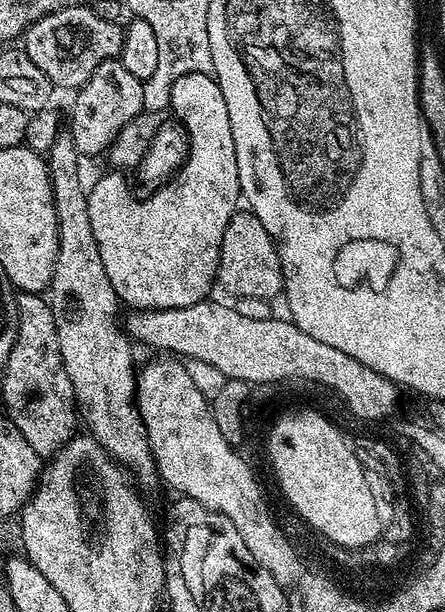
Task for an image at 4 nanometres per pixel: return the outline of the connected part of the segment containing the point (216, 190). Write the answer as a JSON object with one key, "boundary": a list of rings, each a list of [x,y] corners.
{"boundary":[[[186,73],[178,77],[172,86],[172,101],[170,111],[173,116],[182,117],[182,122],[189,135],[189,153],[180,170],[172,178],[162,185],[152,195],[139,198],[134,194],[133,188],[123,179],[123,174],[104,175],[93,187],[87,188],[88,216],[90,217],[90,230],[94,233],[94,241],[98,245],[98,253],[102,257],[102,266],[106,268],[106,277],[110,277],[110,285],[114,285],[114,293],[117,300],[125,308],[137,311],[165,311],[166,309],[182,309],[195,303],[203,303],[209,298],[208,295],[216,283],[216,270],[220,260],[220,246],[222,237],[226,233],[226,225],[230,225],[232,216],[236,214],[242,203],[240,182],[238,181],[238,157],[234,149],[234,133],[230,133],[230,113],[226,113],[226,97],[222,97],[222,89],[217,85],[215,78],[206,73]]]}

